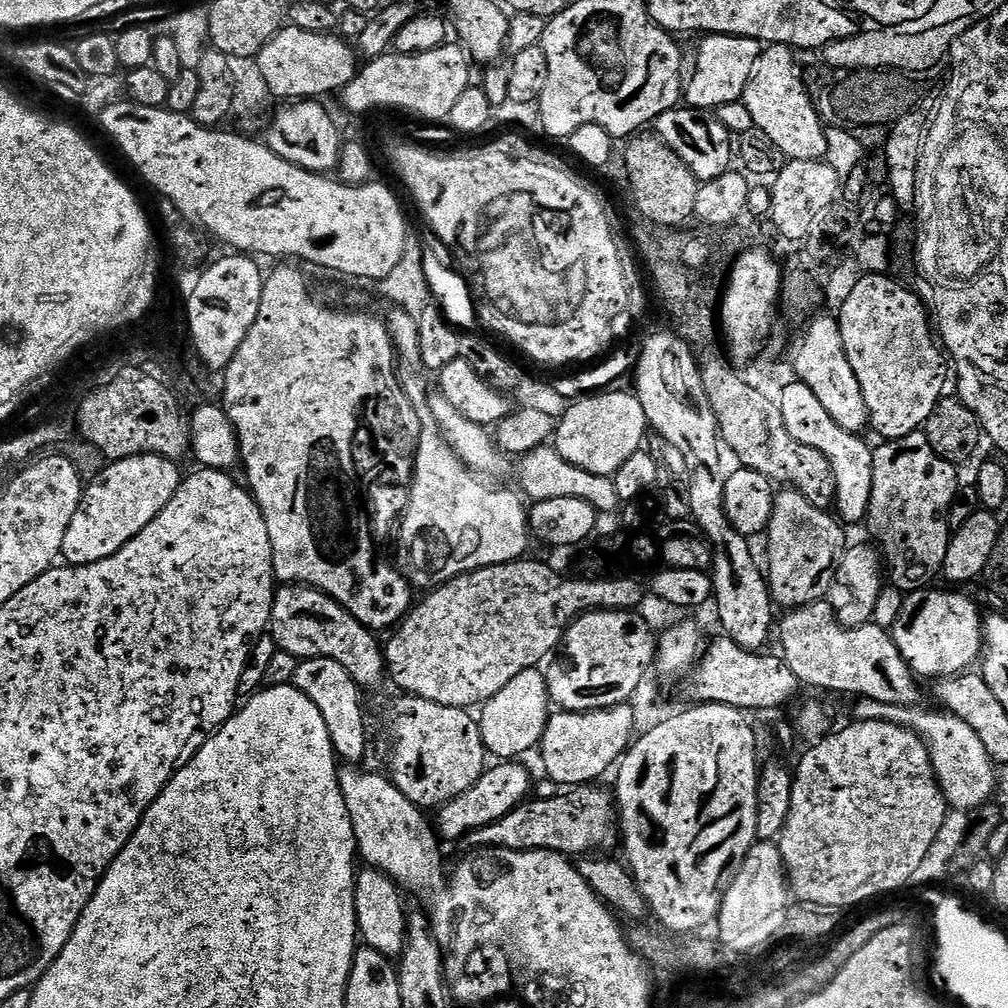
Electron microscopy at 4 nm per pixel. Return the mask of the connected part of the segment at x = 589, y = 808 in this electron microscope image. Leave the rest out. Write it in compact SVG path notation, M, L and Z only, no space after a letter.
M576 786L565 796L548 796L545 800L529 799L527 802L519 804L510 814L498 818L485 828L479 828L477 832L471 832L466 837L467 843L472 843L473 849L481 848L505 848L515 852L559 852L565 858L584 858L589 854L596 854L599 848L608 848L618 840L618 809L613 797L608 796L600 786Z

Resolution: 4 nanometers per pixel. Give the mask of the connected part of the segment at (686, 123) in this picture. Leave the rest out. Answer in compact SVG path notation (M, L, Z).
M691 106L671 108L654 121L654 132L678 154L678 158L682 158L700 182L716 179L733 167L734 136L711 111Z

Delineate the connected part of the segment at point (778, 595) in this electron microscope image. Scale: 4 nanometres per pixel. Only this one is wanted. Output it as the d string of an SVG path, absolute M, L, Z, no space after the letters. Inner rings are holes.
M788 486L775 493L772 517L766 529L766 579L772 599L779 607L781 604L784 610L804 608L827 597L837 583L840 560L850 544L850 540L844 537L844 531L845 525L831 511L814 506L795 488Z

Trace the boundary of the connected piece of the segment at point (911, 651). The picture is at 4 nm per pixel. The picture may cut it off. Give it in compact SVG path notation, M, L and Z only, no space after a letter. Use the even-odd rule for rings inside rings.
M921 590L909 592L903 597L901 612L898 614L896 624L890 629L892 640L898 646L902 658L912 668L917 677L932 676L943 678L959 676L967 673L972 663L979 661L982 656L982 641L984 639L984 623L982 615L976 609L976 604L968 596L963 596L963 591L948 590L952 592L932 592Z

